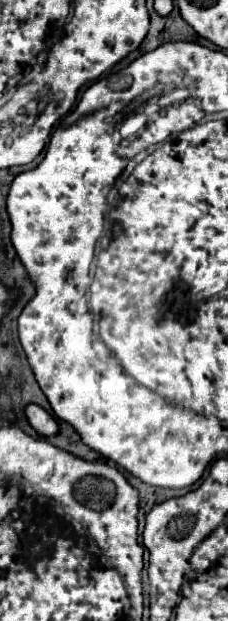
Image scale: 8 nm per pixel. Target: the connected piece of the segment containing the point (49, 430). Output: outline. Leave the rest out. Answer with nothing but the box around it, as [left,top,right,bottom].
[25,404,59,436]

